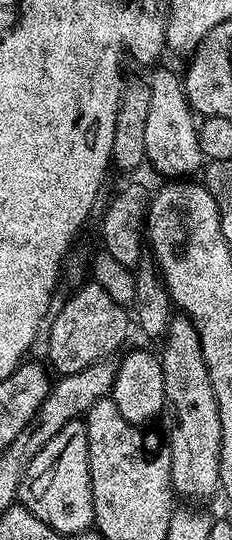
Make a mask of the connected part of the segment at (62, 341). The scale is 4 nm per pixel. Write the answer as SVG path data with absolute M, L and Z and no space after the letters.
M87 282L84 288L79 288L59 308L59 313L52 315L49 320L51 333L47 336L47 356L51 359L50 367L56 368L59 376L77 374L85 370L85 366L93 366L93 362L114 357L115 351L127 340L127 320L129 324L129 312L126 307L113 302L106 290L94 282Z

